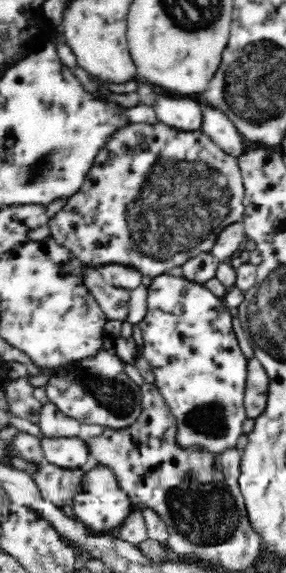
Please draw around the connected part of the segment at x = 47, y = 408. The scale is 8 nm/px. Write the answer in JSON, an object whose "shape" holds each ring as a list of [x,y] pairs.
{"shape":[[[51,402],[42,405],[38,425],[40,433],[48,439],[75,437],[81,430],[79,421],[61,413]]]}

